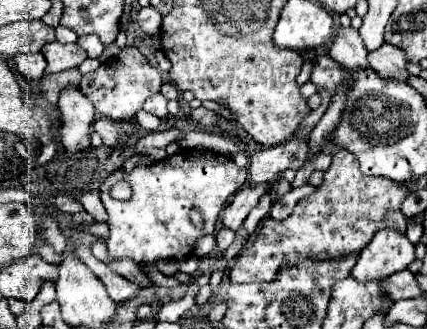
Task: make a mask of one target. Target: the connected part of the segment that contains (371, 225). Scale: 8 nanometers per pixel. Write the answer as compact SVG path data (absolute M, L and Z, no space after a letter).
M340 149L332 157L330 169L324 173L322 185L294 207L294 213L284 221L266 219L262 229L236 257L230 267L230 283L250 283L250 281L274 281L278 269L288 261L290 265L298 265L302 261L328 261L338 257L348 257L352 253L360 253L370 239L378 233L378 229L392 227L398 233L406 233L406 217L400 211L404 197L410 193L402 187L404 183L396 183L384 177L364 177L360 173L358 159Z

